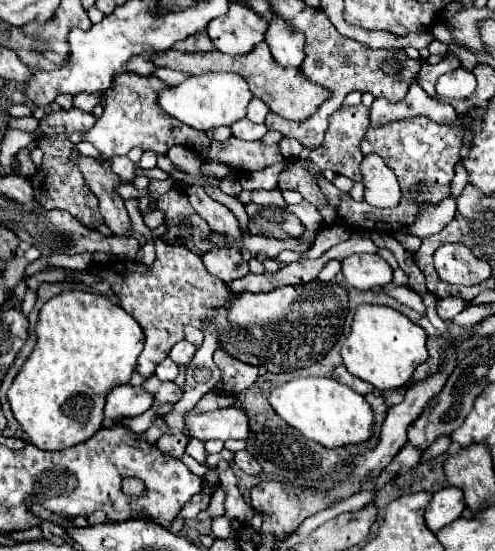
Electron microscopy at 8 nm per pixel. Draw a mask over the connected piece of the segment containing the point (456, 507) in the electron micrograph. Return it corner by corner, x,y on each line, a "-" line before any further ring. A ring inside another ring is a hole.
445,487
437,493
433,493
433,499
425,511
425,523
427,523
429,531
437,533
441,527
459,519
463,509
465,509
463,491
457,487

